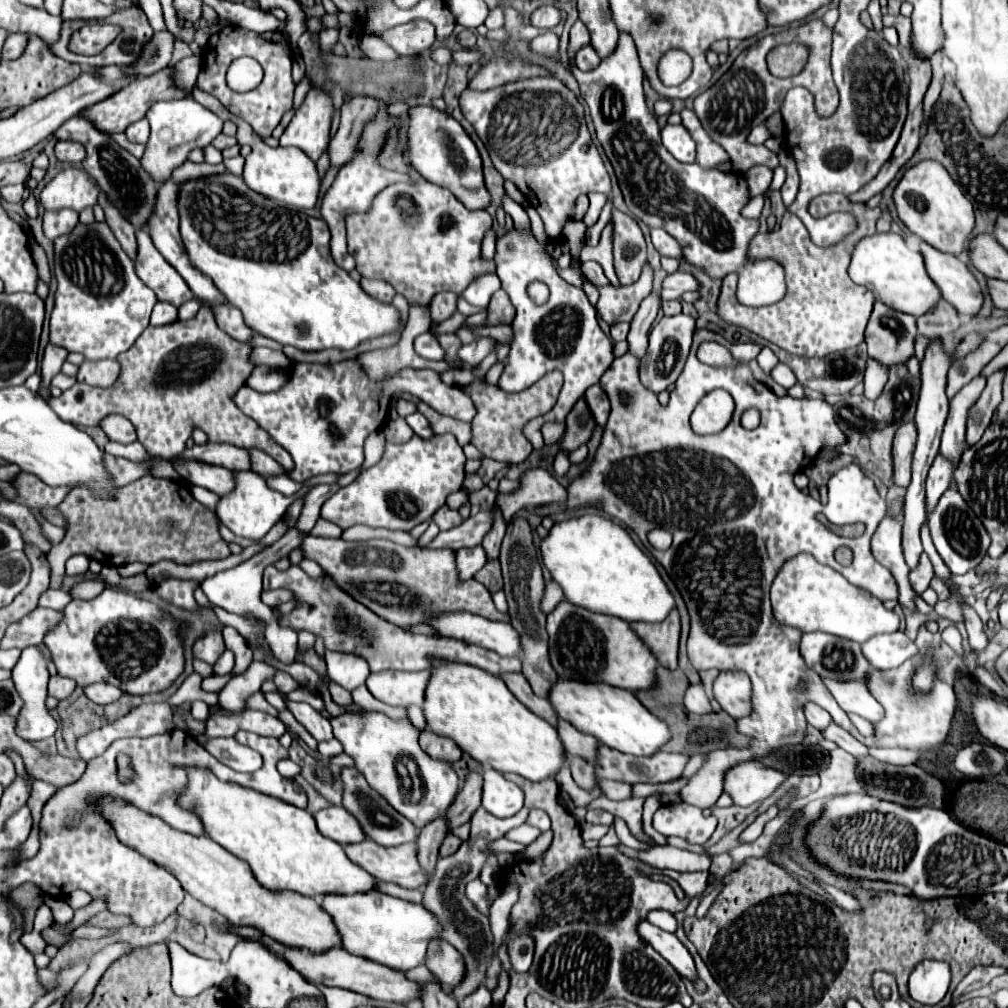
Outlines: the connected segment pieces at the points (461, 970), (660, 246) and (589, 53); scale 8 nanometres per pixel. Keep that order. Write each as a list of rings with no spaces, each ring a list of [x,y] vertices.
[[[444,941],[444,949],[442,949],[440,957],[428,957],[426,967],[432,971],[432,975],[440,983],[446,983],[450,987],[458,987],[466,975],[464,957],[446,941]]]
[[[652,227],[650,229],[652,235],[652,243],[658,249],[660,255],[668,255],[668,257],[680,257],[680,245],[676,243],[676,239],[672,235],[668,235],[664,229],[660,227]]]
[[[588,45],[588,47],[584,47],[584,49],[578,51],[574,63],[576,63],[576,67],[582,69],[582,71],[592,71],[596,65],[600,65],[600,59],[596,57],[596,51]]]

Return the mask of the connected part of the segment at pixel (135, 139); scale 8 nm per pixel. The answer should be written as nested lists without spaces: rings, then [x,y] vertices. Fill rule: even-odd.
[[[142,119],[142,121],[132,123],[132,125],[128,125],[128,129],[124,133],[126,133],[126,137],[128,137],[130,143],[146,143],[148,141],[148,135],[150,135],[148,121]]]

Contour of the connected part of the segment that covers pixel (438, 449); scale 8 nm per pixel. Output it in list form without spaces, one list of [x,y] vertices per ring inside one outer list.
[[[414,435],[402,445],[386,441],[382,459],[374,467],[362,471],[356,481],[342,487],[322,505],[322,519],[332,521],[342,529],[360,523],[368,527],[410,531],[422,521],[432,519],[432,515],[446,503],[448,493],[462,487],[464,463],[464,451],[453,435],[436,435],[428,441]]]

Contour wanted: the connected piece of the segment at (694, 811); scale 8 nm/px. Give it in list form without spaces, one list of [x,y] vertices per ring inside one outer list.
[[[688,803],[678,805],[662,805],[654,813],[654,829],[662,835],[676,835],[686,839],[692,845],[704,845],[714,829],[718,819],[714,815],[704,815],[702,809],[692,807]]]

